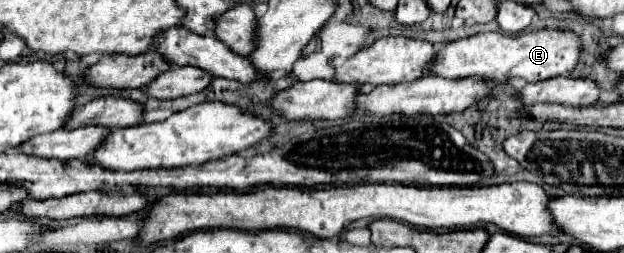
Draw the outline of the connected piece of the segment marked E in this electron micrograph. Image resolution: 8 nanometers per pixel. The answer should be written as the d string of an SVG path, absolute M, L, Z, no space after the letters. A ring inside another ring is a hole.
M538 30L530 34L502 34L484 32L470 38L462 38L442 46L432 72L444 78L466 78L482 76L490 82L508 82L510 78L524 78L526 82L540 82L554 76L570 74L582 54L582 40L570 30Z

